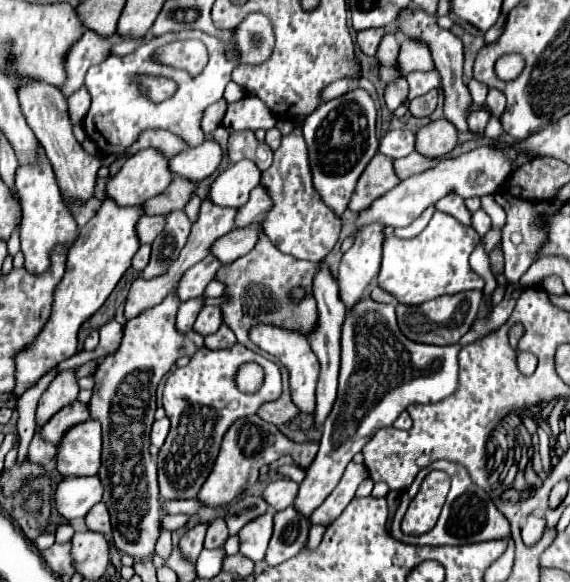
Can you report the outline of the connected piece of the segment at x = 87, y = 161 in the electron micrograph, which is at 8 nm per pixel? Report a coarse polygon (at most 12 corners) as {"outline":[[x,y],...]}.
{"outline":[[17,87],[67,201],[93,197],[101,161],[75,141],[61,91]]}

